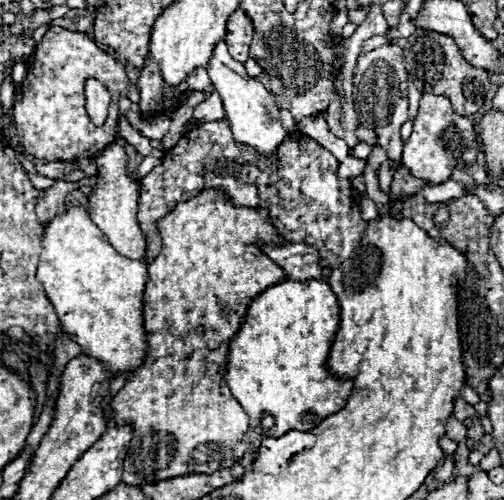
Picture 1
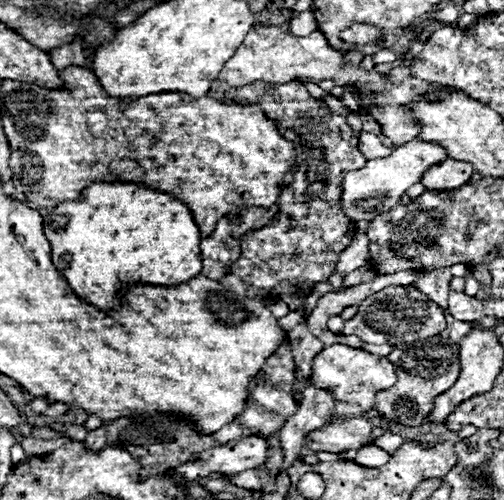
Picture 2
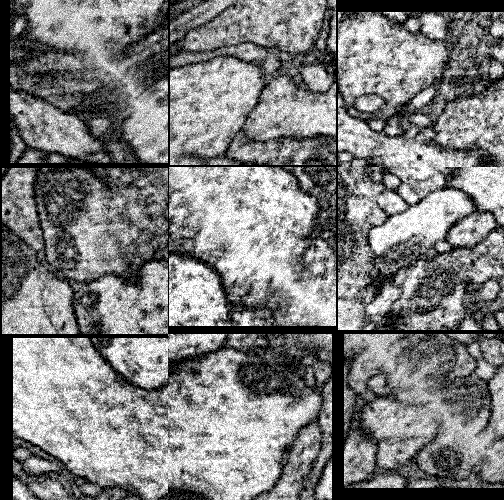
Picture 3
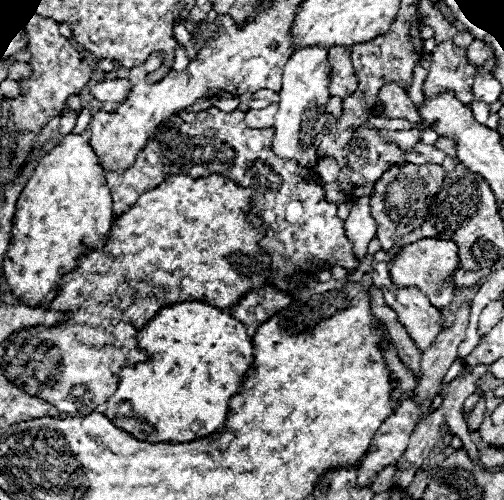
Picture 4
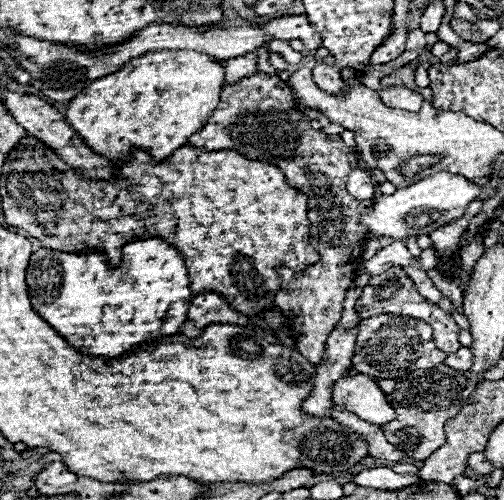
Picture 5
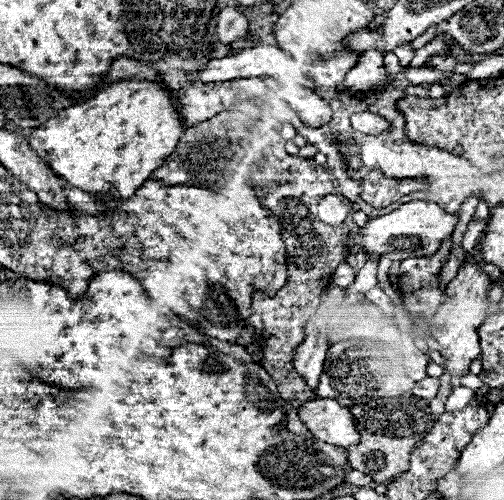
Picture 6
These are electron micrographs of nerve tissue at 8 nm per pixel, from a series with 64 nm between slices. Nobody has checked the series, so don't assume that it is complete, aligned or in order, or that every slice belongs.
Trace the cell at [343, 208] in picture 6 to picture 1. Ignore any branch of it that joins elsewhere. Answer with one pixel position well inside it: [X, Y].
[212, 108]

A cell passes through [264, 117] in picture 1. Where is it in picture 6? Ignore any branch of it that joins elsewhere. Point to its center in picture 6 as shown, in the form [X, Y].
[418, 229]

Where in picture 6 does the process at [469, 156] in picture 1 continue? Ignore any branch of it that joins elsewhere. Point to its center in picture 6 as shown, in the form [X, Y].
[330, 422]

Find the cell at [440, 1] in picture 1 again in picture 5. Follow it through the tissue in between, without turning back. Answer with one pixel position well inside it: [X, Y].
[487, 303]

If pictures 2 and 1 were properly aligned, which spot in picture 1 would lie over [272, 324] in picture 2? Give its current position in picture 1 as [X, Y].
[382, 215]

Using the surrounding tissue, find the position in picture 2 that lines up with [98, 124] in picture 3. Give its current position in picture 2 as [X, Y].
[62, 56]

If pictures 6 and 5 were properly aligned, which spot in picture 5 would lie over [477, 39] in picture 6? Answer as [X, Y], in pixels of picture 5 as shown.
[498, 9]

